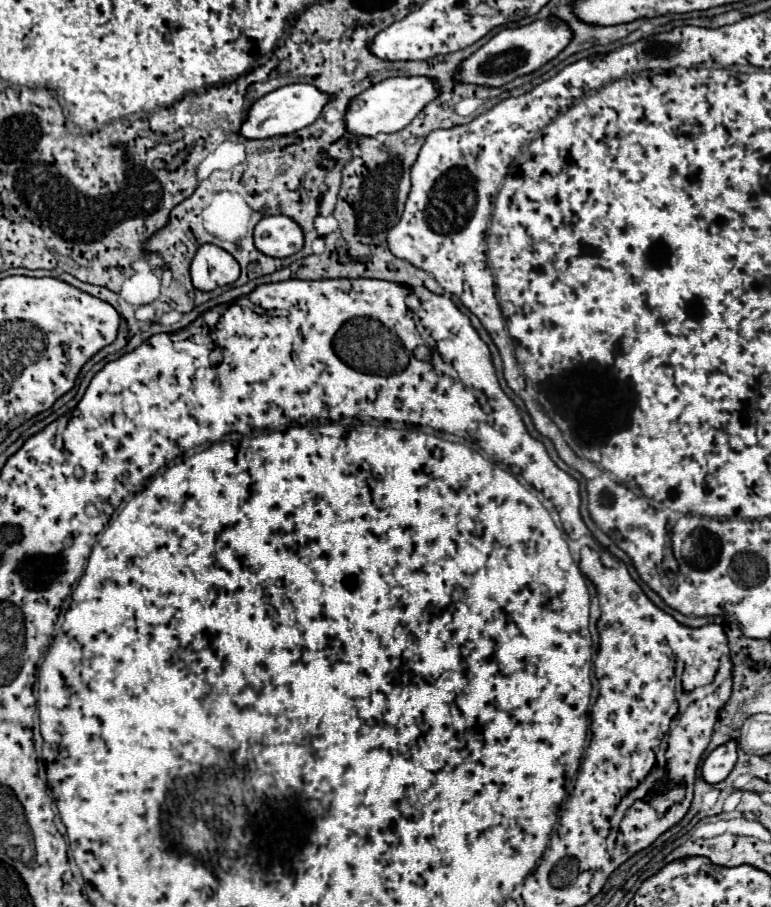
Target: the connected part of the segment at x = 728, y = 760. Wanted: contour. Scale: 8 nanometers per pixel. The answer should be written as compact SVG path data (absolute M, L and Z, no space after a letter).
M730 740L726 744L722 744L720 748L716 748L702 764L702 778L708 784L718 784L722 780L728 778L728 774L732 772L734 764L736 764L736 742Z

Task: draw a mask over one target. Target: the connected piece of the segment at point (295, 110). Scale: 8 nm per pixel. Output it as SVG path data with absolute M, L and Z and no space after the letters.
M288 84L282 86L268 96L260 98L252 110L248 112L248 120L242 124L242 136L256 140L256 138L270 138L270 136L282 136L282 134L292 134L296 130L302 130L310 126L312 122L318 120L322 114L322 108L332 100L330 94L320 92L312 84Z

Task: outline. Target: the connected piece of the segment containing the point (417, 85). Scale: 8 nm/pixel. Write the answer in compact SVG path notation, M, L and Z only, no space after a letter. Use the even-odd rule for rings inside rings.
M400 76L400 78L386 78L372 88L364 90L356 96L346 112L348 132L358 136L376 136L380 132L398 132L408 126L414 116L434 98L438 98L438 82L428 76Z

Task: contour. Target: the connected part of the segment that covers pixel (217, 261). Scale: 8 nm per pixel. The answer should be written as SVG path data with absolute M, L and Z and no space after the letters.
M204 244L198 248L190 270L192 284L198 290L214 290L236 282L240 276L240 264L236 258L214 244Z

